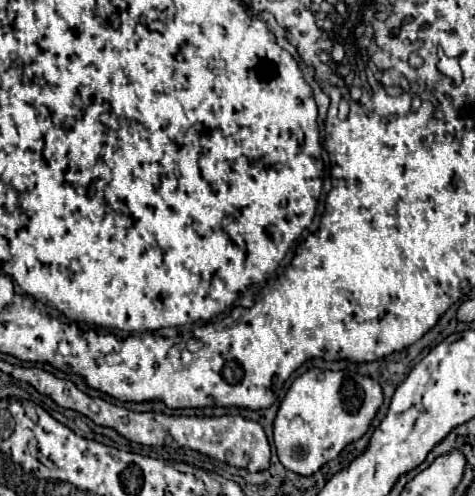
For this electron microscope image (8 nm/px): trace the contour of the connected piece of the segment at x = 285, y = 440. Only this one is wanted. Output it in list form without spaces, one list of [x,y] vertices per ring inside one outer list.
[[[311,369],[297,377],[279,405],[273,423],[273,441],[277,457],[289,471],[311,475],[333,461],[341,449],[359,439],[383,405],[381,385],[359,373]]]

